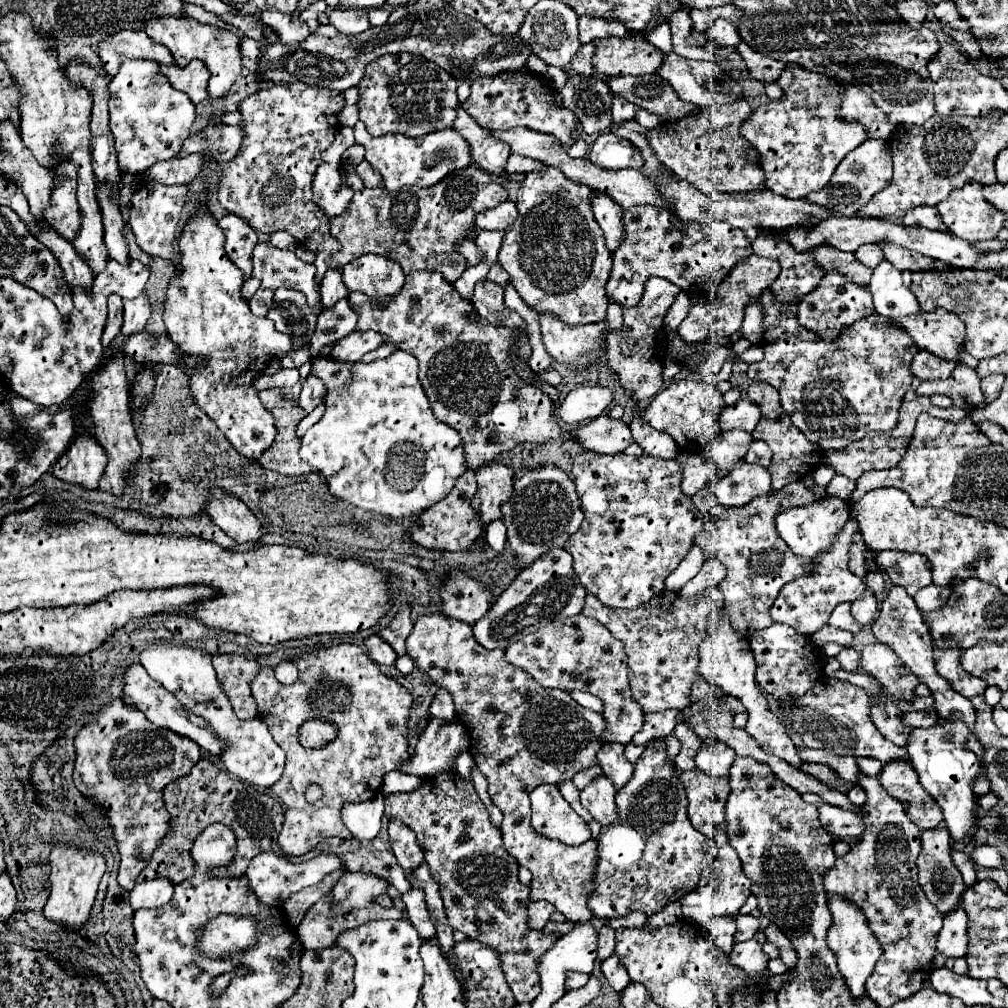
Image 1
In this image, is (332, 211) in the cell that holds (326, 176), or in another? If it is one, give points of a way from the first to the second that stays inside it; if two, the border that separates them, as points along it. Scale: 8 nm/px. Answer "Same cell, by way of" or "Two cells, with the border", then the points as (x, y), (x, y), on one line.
Same cell, by way of (323, 187)

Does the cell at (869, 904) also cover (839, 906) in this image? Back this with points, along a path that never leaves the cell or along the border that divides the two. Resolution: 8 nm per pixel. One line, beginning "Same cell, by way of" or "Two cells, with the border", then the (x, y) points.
Two cells, with the border (828, 894), (837, 894), (849, 901), (853, 901), (865, 914), (871, 931), (873, 931), (874, 936), (877, 937), (883, 948), (883, 954), (879, 958)

